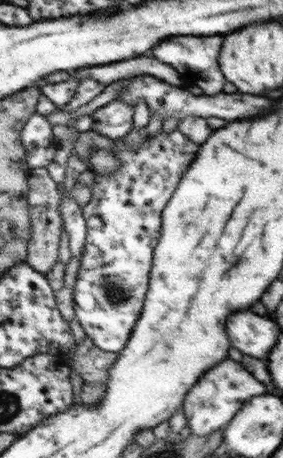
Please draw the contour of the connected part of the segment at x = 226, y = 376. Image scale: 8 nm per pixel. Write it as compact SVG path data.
M231 358L225 359L225 364L219 362L217 368L213 368L213 372L209 372L209 376L205 376L205 380L201 380L193 392L189 392L189 400L184 400L184 414L192 434L204 437L217 431L217 428L221 430L221 426L226 426L244 402L267 394L265 386L264 381L259 382L240 362Z

